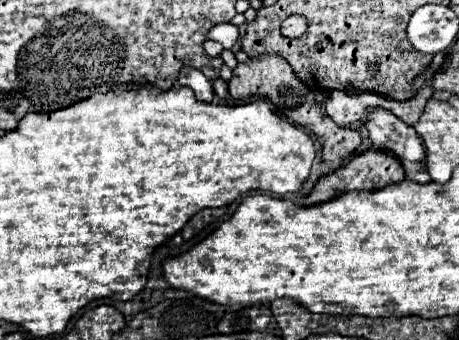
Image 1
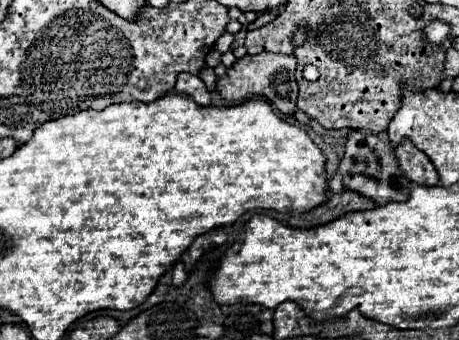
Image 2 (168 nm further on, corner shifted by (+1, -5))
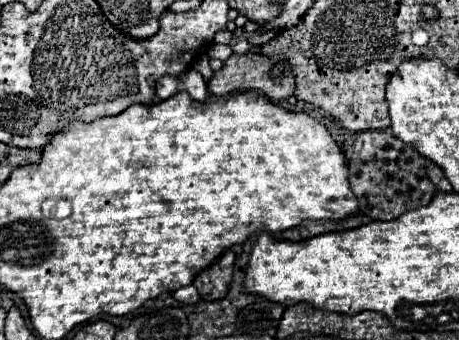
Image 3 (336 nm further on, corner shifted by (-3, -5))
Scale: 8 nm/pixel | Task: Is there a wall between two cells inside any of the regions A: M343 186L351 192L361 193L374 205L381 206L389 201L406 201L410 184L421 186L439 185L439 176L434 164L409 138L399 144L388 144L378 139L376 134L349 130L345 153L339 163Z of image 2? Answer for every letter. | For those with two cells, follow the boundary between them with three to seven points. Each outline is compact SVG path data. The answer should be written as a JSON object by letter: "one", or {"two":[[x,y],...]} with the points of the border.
{"A":{"two":[[394,145],[392,147],[399,168],[410,183]]}}

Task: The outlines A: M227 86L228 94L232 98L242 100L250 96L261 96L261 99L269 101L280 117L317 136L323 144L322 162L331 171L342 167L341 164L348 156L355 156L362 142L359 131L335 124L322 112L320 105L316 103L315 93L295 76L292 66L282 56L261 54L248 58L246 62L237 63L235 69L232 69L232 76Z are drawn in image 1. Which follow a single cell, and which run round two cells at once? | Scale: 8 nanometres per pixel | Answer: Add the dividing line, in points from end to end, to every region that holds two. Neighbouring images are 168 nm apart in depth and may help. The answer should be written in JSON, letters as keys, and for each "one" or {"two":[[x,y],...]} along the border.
{"A":"one"}

